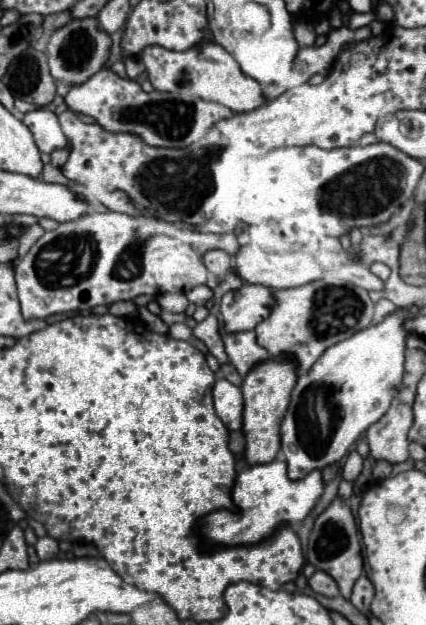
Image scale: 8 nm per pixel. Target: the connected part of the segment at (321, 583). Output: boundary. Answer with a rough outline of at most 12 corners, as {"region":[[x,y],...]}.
{"region":[[315,571],[309,585],[315,593],[337,597],[335,581],[323,571]]}

